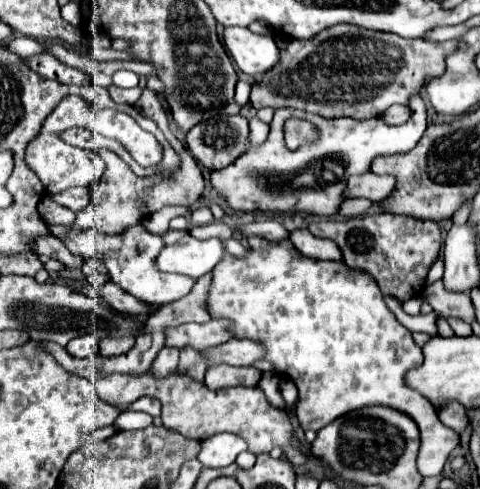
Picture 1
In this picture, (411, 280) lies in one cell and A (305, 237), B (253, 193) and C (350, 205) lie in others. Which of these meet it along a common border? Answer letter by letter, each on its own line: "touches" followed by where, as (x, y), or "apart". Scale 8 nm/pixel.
A: touches (329, 239)
B: touches (325, 216)
C: touches (353, 215)

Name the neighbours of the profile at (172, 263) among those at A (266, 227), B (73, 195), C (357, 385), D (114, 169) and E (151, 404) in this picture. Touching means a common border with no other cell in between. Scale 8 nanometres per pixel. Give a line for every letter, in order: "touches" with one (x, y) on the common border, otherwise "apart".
A: apart
B: apart
C: touches (218, 263)
D: apart
E: apart

